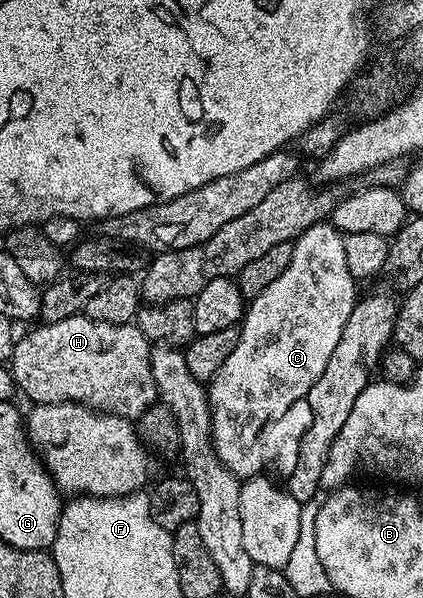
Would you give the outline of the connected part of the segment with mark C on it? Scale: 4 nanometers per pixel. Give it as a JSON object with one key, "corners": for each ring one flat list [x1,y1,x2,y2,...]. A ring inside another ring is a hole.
{"corners":[[331,224,312,226,292,242,292,255,290,264,286,264,286,272,282,272,282,276,278,276,266,292,247,303,234,352,230,352,226,364,222,364,212,381,207,383,208,403,212,409,212,443,216,455,226,469,241,480,265,473,264,457,268,454,268,442,264,433,275,422,282,421,295,402,303,403,307,399,310,388,318,376,322,376,322,368,326,368,342,337,342,328,346,328,350,312,354,312,358,301,358,280,350,268,346,268,343,243,344,235]]}

